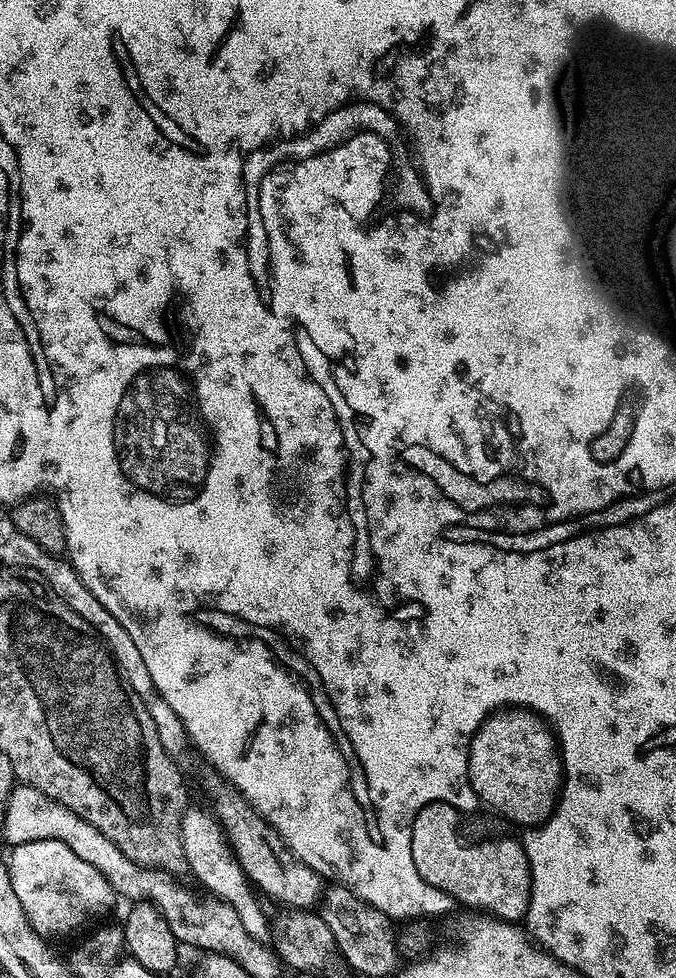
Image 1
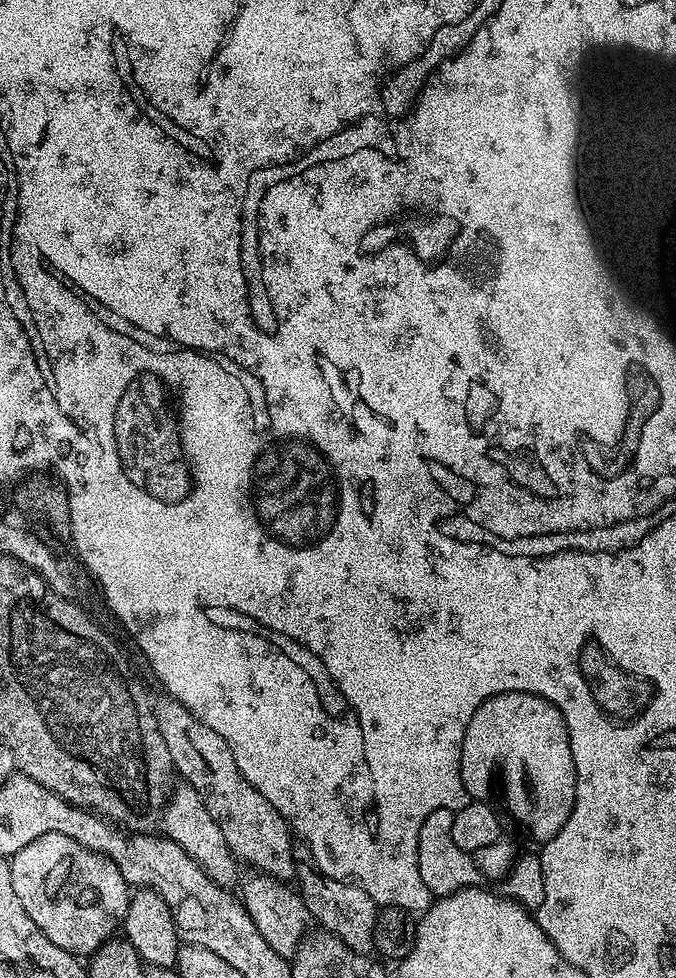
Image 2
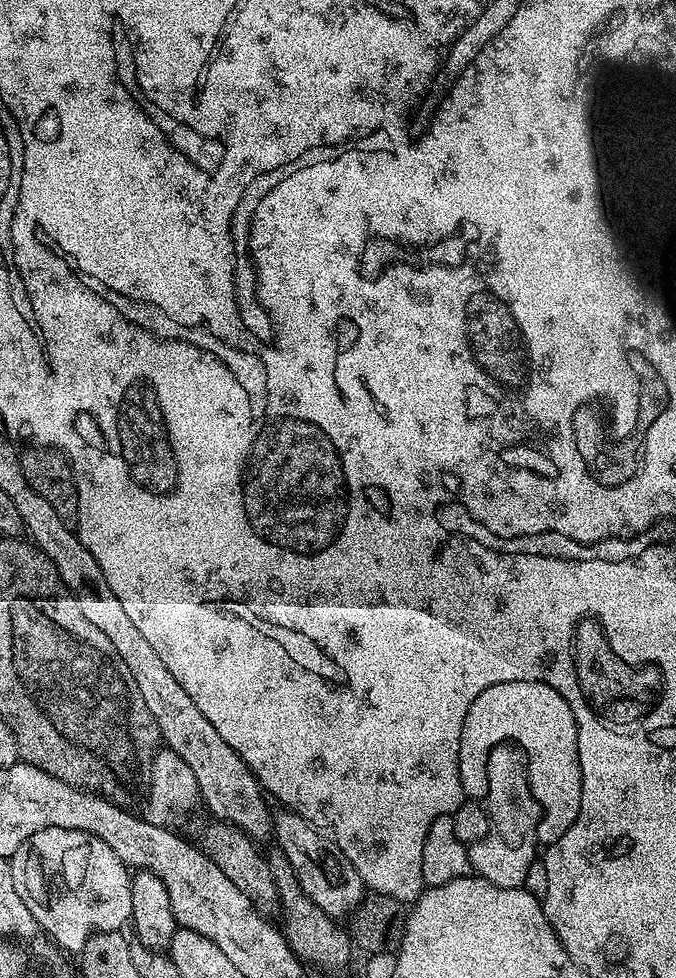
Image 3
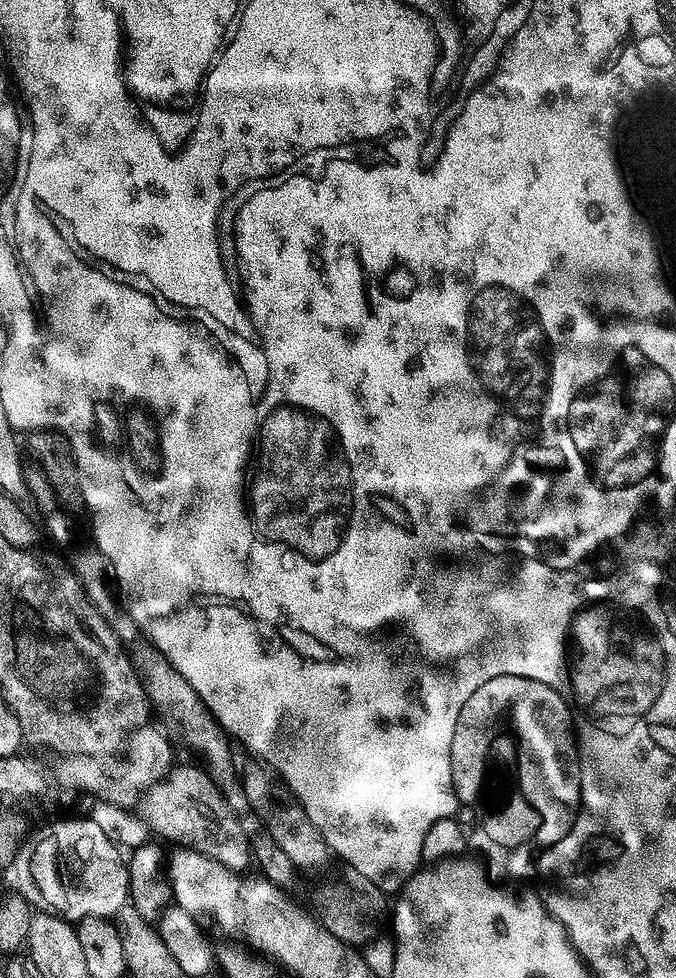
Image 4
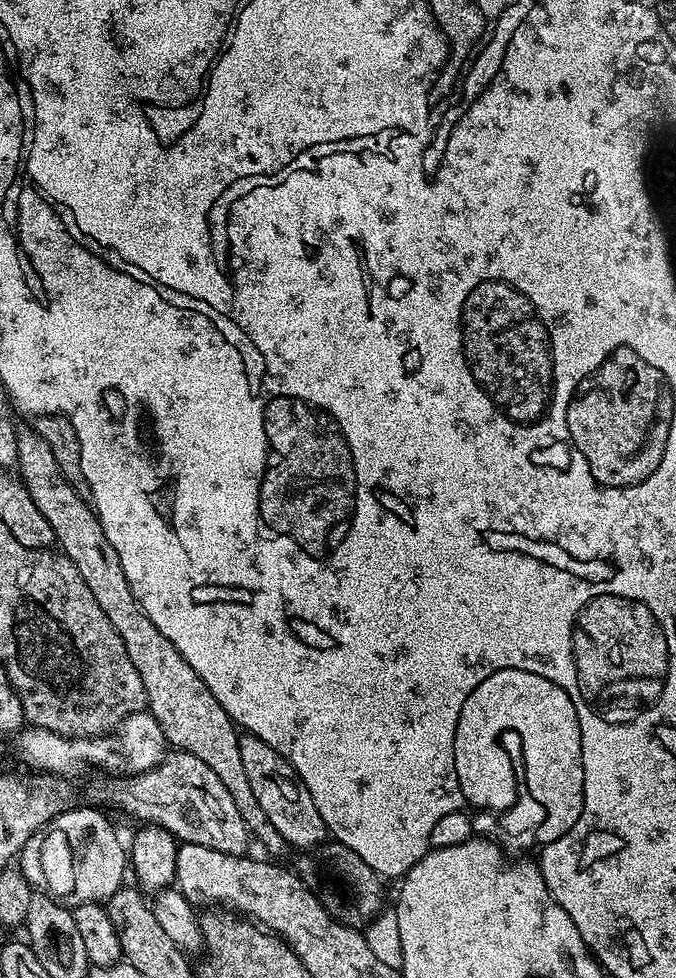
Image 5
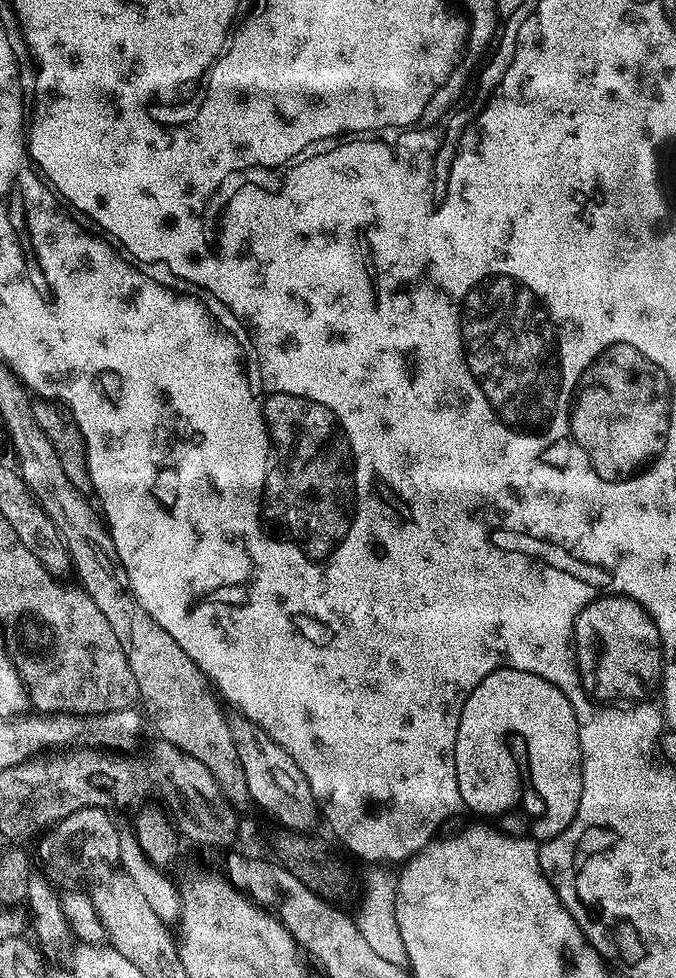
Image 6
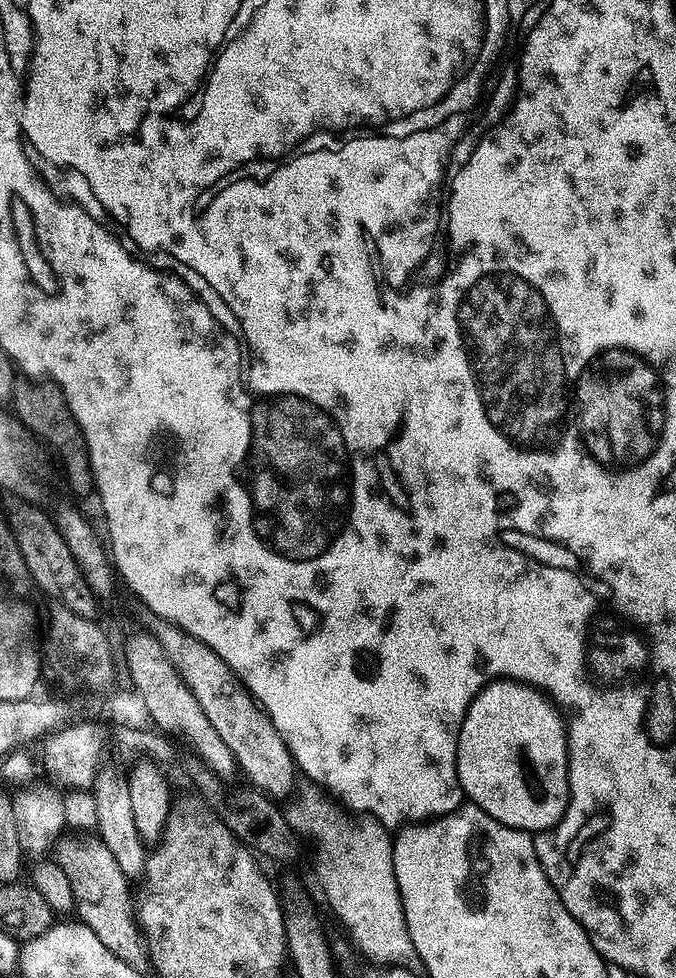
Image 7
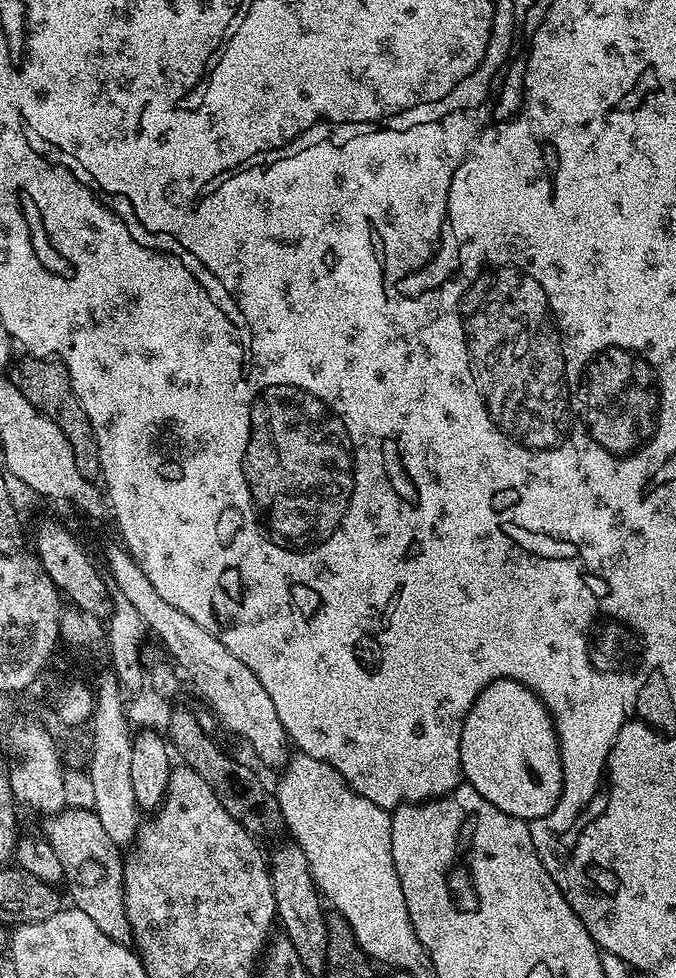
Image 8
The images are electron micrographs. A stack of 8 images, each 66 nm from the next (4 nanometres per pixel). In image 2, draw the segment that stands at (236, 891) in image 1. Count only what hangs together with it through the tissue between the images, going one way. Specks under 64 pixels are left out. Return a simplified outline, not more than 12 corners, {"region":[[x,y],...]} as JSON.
{"region":[[173,787],[162,832],[216,884],[238,861],[198,790]]}

